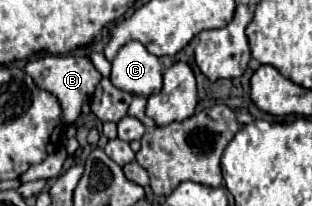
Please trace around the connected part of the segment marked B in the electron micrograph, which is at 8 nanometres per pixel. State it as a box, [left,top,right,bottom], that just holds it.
[25,54,101,124]

